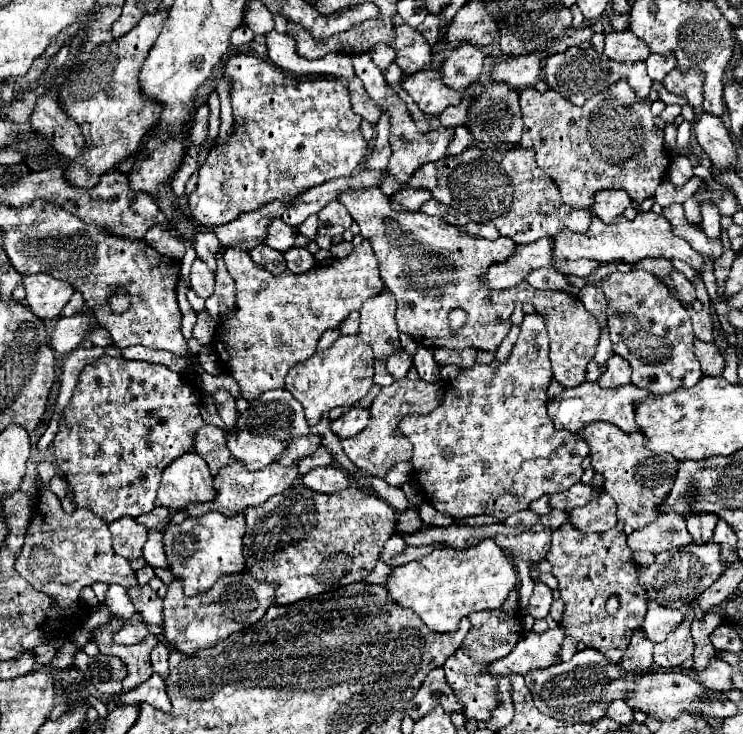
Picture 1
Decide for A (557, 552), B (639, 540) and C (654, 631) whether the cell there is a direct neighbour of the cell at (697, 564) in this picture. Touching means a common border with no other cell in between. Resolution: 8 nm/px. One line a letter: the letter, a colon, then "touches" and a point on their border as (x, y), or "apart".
A: touches (643, 584)
B: touches (675, 548)
C: touches (665, 605)

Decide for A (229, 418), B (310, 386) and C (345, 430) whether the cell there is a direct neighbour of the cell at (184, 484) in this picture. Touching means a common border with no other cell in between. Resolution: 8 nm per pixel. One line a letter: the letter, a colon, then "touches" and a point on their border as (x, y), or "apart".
A: apart
B: apart
C: apart

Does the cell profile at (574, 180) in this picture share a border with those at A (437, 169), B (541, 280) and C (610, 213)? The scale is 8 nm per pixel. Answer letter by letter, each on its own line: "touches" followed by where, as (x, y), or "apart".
A: touches (553, 178)
B: apart
C: touches (612, 188)

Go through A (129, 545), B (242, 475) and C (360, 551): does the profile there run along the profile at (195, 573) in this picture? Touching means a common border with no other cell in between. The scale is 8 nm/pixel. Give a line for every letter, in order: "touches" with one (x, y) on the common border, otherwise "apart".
A: apart
B: touches (218, 511)
C: touches (242, 540)

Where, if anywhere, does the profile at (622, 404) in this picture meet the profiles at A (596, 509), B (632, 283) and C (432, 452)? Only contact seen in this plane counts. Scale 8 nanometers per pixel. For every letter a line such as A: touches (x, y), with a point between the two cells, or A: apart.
A: apart
B: touches (641, 387)
C: touches (552, 422)

